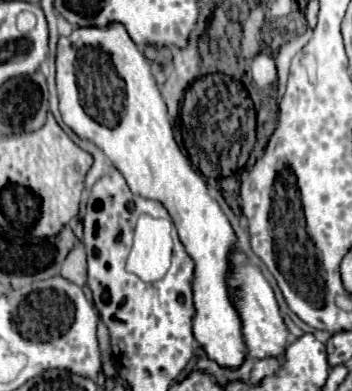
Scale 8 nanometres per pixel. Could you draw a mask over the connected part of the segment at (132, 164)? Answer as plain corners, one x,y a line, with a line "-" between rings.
108,23
106,27
76,27
68,37
58,39
56,51
56,85
58,85
58,99
60,99
60,113
64,123
82,139
96,143
104,155
120,169
132,193
160,201
166,211
170,213
178,235
188,251
188,255
196,263
194,273
194,337
204,347
210,359
218,361
224,367
238,367
246,357
246,345
242,341
242,323
232,305
230,291
228,291
228,257
232,247
236,247
234,231
218,207
218,203
208,195
206,181
198,175
188,157
180,151
178,143
174,141
172,127
166,113
166,103
158,91
154,81
150,59
136,47
136,43
126,33
124,25

